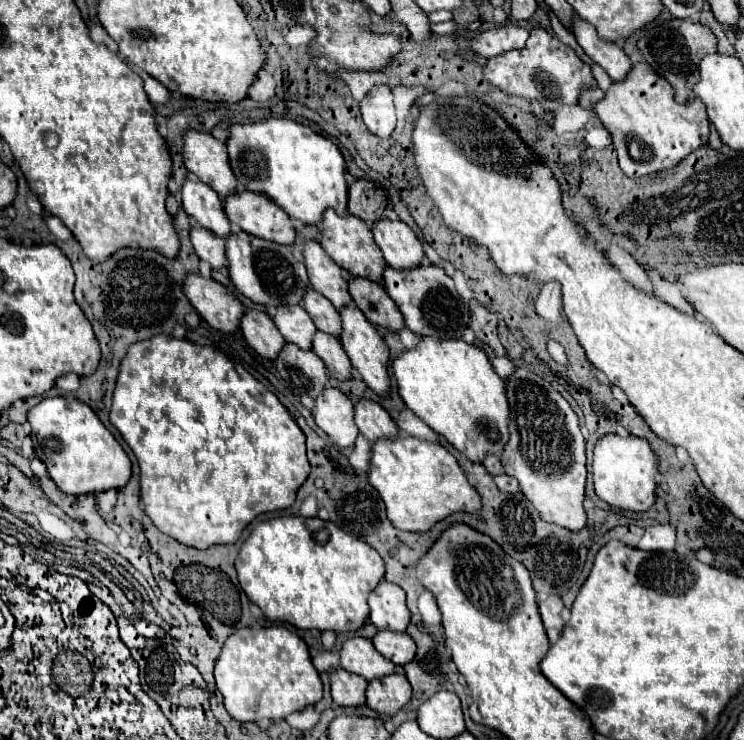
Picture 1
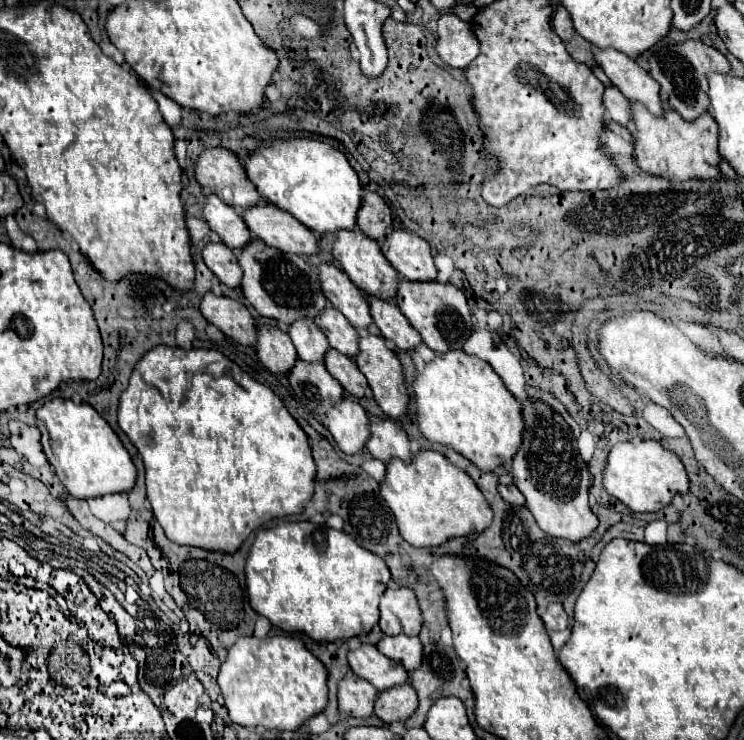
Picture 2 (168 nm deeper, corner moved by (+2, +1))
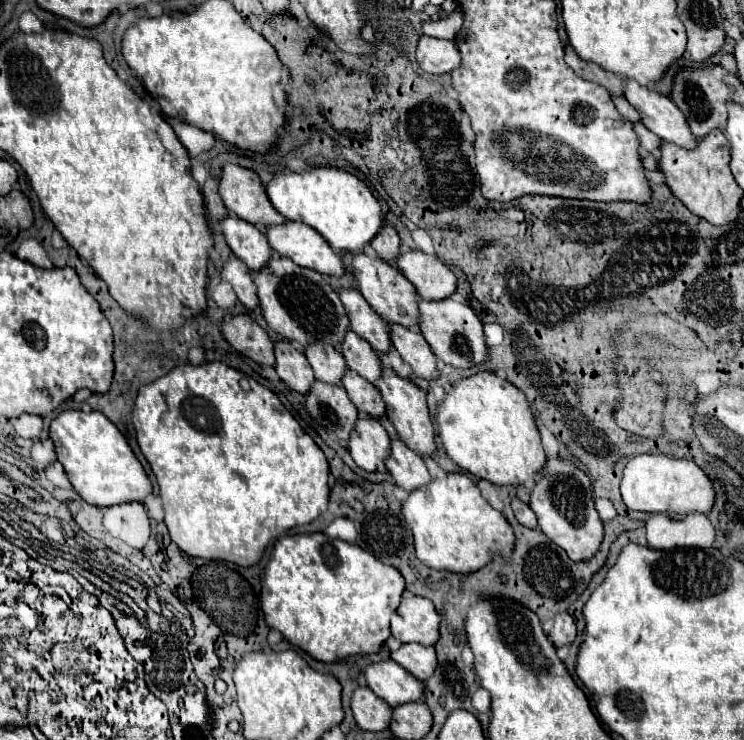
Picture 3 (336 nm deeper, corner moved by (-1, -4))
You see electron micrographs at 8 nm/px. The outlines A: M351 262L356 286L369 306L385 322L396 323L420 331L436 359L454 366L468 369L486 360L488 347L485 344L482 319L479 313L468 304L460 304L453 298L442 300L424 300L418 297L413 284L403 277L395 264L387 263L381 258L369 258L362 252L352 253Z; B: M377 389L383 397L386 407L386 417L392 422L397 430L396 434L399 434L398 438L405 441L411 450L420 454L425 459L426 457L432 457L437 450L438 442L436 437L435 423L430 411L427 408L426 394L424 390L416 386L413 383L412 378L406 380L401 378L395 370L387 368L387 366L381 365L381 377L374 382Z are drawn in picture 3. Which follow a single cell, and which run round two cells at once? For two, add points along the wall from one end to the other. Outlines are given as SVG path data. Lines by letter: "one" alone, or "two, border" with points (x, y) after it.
A: two, border (418, 297), (416, 300), (418, 309), (417, 329)
B: one

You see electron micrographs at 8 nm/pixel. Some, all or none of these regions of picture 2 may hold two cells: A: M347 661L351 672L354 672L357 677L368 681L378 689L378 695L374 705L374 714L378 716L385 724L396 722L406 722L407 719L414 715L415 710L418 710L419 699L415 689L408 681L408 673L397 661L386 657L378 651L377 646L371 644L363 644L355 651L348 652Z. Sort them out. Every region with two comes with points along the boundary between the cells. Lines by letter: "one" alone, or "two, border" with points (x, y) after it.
A: two, border (405, 683), (391, 687), (378, 691)

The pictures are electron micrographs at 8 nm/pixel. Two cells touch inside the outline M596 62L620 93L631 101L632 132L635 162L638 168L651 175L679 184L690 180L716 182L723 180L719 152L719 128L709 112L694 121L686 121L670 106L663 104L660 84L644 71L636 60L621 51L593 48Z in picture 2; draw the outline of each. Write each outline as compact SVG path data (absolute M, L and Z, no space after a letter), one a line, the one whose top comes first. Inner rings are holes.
M593 48L593 54L608 79L626 99L640 103L656 117L662 116L666 105L660 97L660 84L636 60L612 48Z
M631 102L632 132L635 162L638 168L651 175L666 178L679 184L690 180L716 182L723 180L719 152L719 128L709 112L694 121L686 121L678 113L665 106L662 116L650 114L640 103Z

